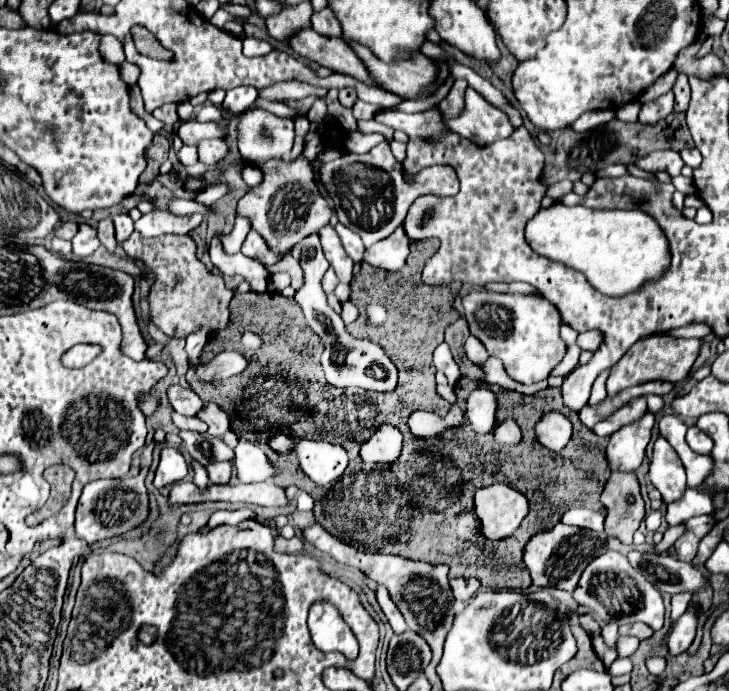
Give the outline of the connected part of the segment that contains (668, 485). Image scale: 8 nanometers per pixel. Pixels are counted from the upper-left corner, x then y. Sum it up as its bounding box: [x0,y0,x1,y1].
[649,438,685,504]

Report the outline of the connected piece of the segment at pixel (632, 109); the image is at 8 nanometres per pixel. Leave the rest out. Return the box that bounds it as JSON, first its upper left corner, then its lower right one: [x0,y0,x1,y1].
[615,102,639,122]

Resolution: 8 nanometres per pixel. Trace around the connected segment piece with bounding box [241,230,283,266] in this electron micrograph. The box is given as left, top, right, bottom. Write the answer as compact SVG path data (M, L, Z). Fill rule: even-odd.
M251 230L251 232L247 234L241 252L247 254L247 256L251 256L251 258L257 258L257 260L261 260L263 264L269 264L269 266L271 266L271 264L277 264L277 262L283 258L281 254L275 254L275 252L267 246L267 242L263 240L263 236L257 234L255 230Z

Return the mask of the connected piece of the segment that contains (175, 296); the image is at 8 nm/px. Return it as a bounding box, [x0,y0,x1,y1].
[123,232,233,338]

